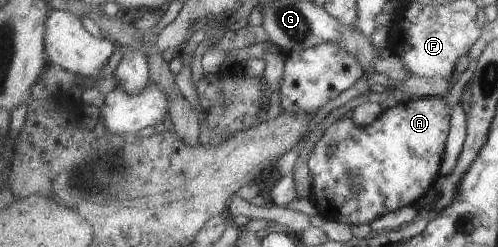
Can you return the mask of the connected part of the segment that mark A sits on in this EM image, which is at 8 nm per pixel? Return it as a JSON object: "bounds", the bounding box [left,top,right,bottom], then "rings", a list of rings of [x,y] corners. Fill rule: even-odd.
{"bounds":[308,96,453,225],"rings":[[[425,96],[401,102],[365,127],[357,125],[353,117],[341,117],[323,134],[308,159],[311,191],[316,197],[312,202],[318,206],[322,219],[371,225],[380,217],[419,203],[434,189],[442,177],[452,130],[453,111],[442,98]],[[334,144],[338,150],[330,158]],[[355,180],[363,182],[361,192],[352,188]]]}

